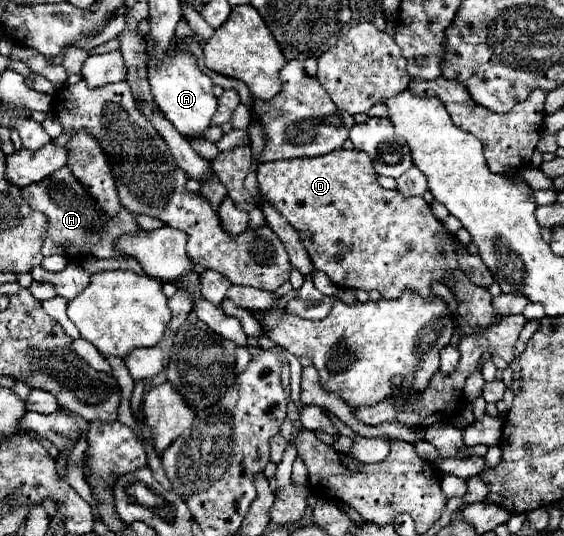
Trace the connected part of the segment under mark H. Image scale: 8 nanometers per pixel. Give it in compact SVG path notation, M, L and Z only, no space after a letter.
M68 166L56 170L56 174L50 174L48 178L34 182L32 186L22 188L24 200L46 214L50 222L50 230L44 238L42 244L42 254L52 256L52 254L66 254L70 260L78 258L78 254L94 256L94 258L128 258L122 250L118 250L114 244L120 236L124 234L140 234L142 228L136 222L136 214L130 210L122 208L116 216L106 216L104 210L96 204L96 200L88 194L88 190L82 186L82 182L72 174Z

